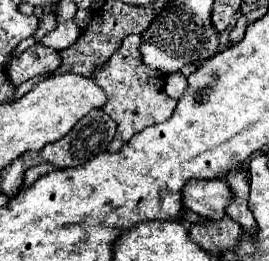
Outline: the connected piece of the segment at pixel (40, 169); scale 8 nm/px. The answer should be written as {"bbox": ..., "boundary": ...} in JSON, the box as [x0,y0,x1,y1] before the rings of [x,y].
{"bbox":[20,163,59,191],"boundary":[[[42,163],[27,170],[24,175],[24,181],[20,188],[20,191],[30,187],[39,177],[42,175],[59,169],[59,167],[51,163]]]}

